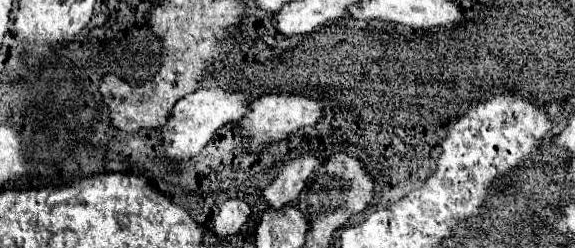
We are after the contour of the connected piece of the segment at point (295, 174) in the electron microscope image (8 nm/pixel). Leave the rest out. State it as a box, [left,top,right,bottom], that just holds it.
[263,154,321,210]

